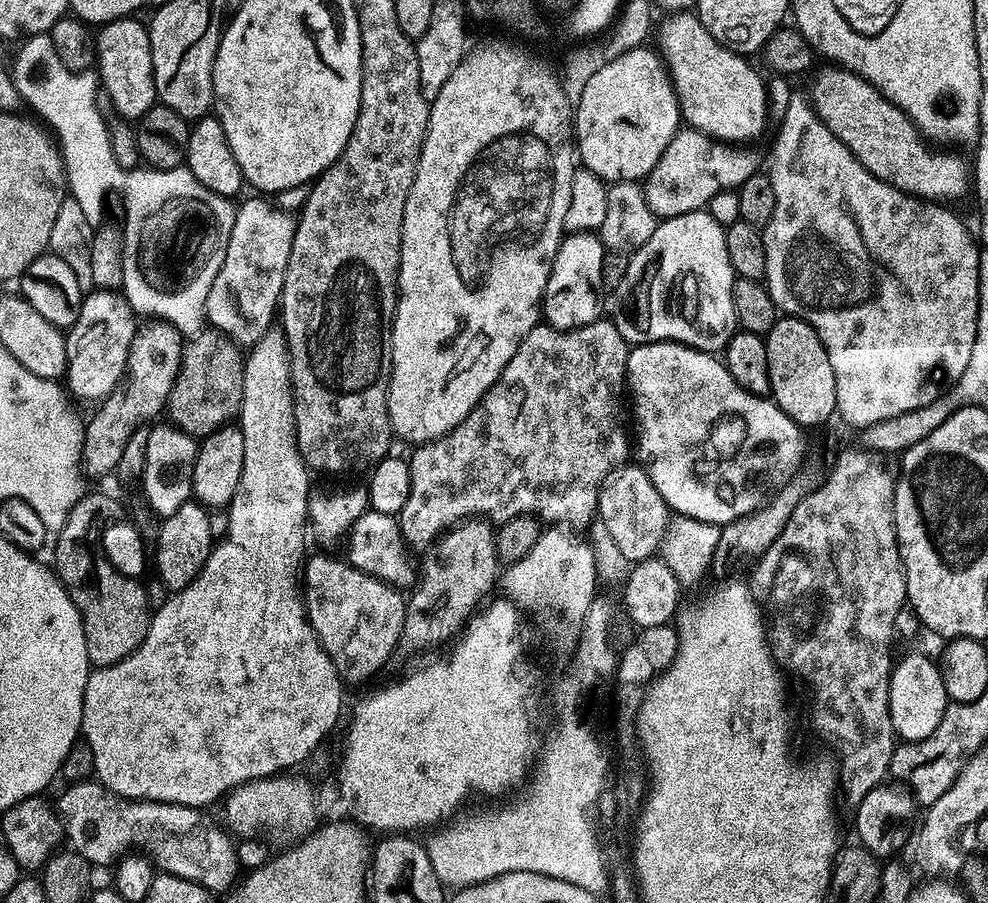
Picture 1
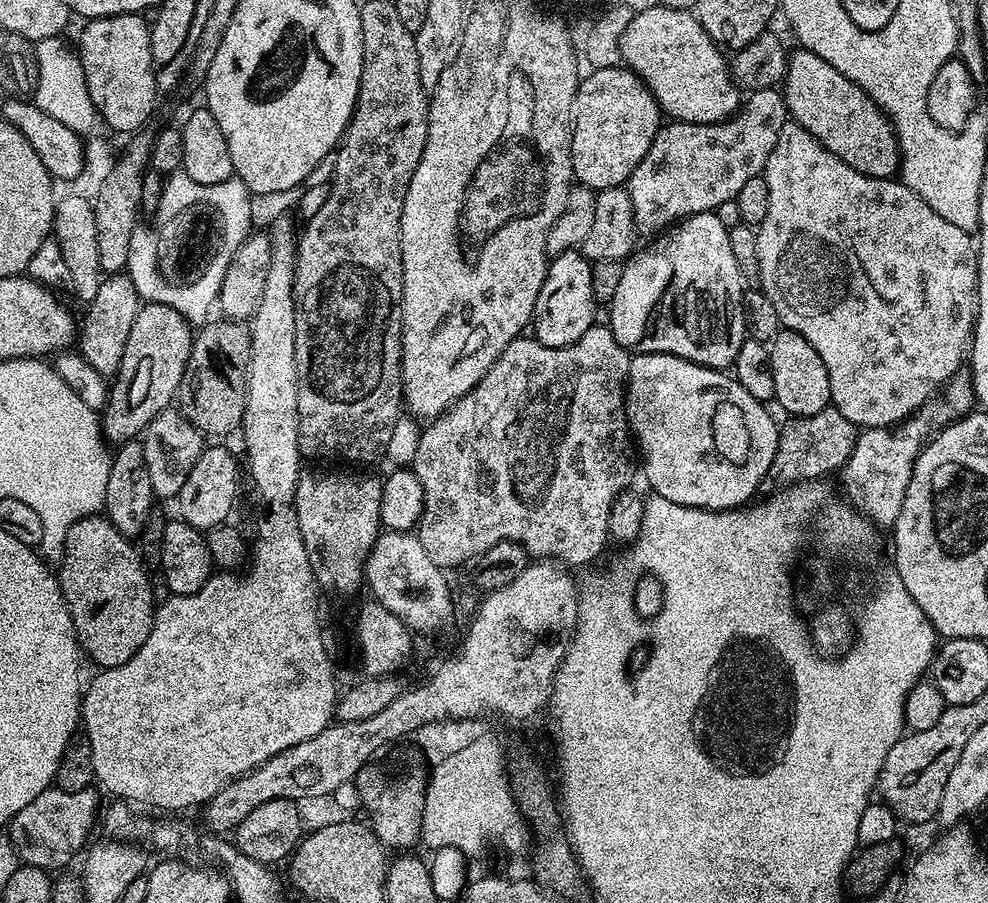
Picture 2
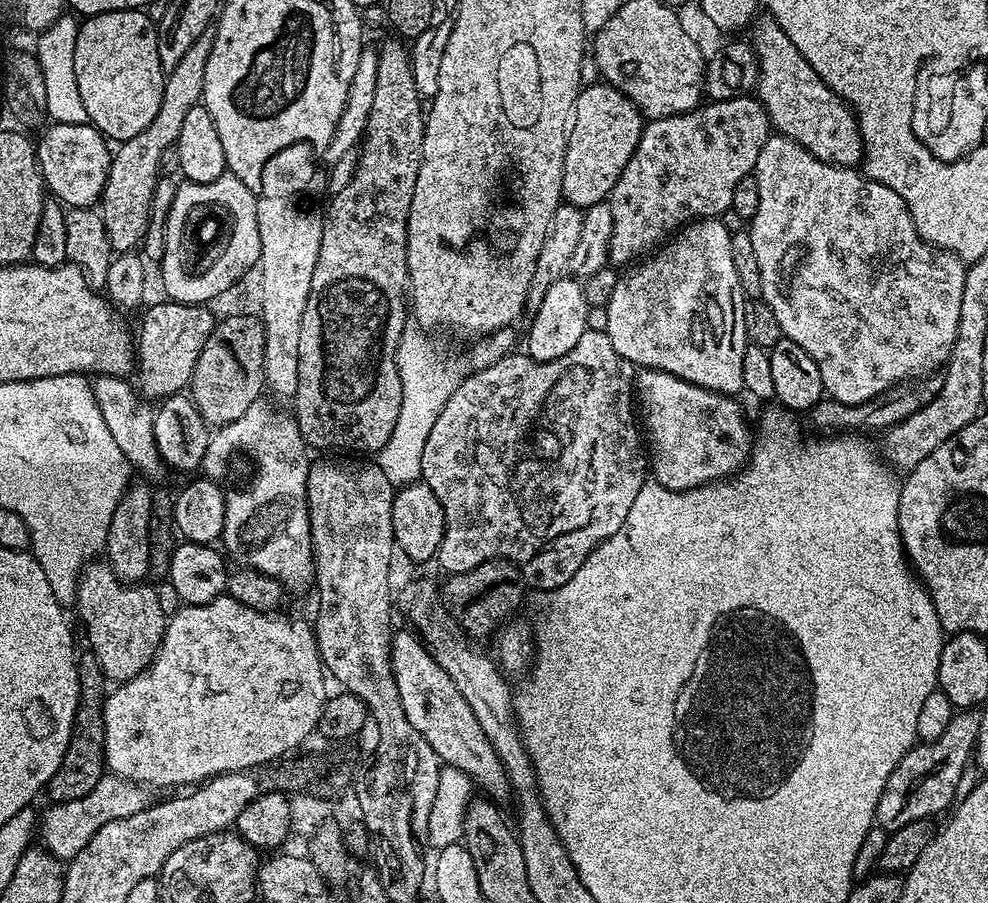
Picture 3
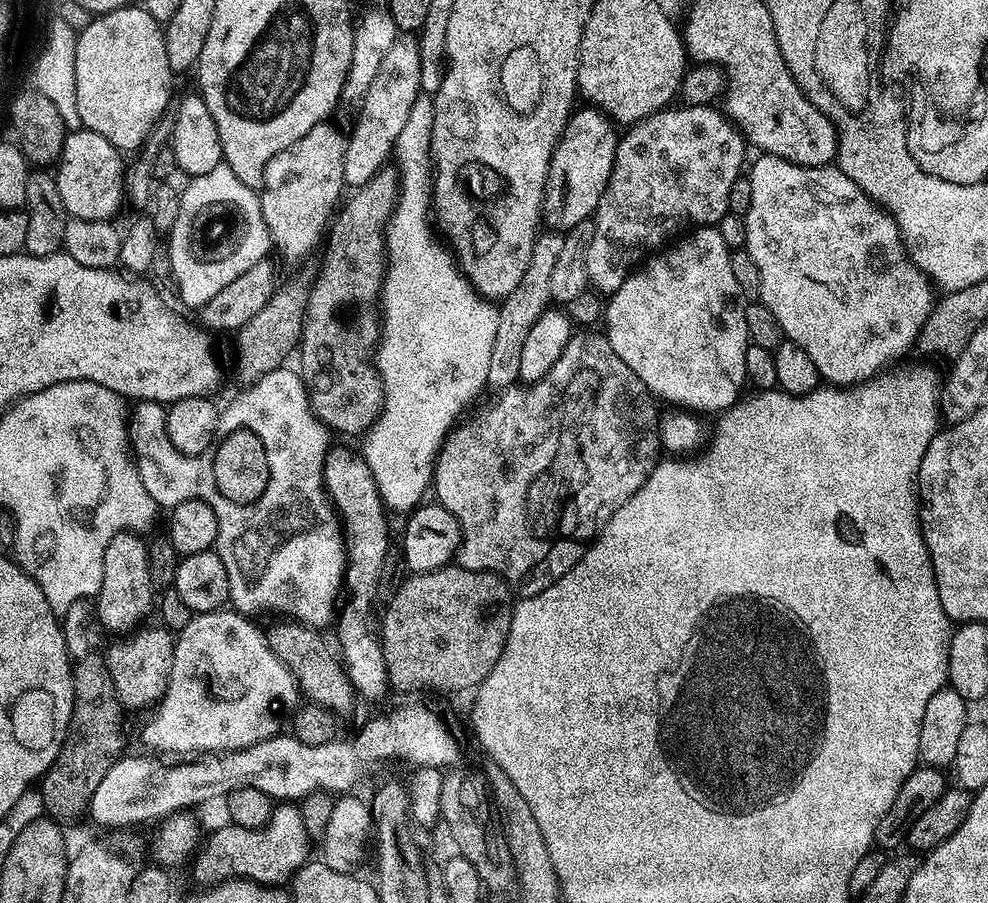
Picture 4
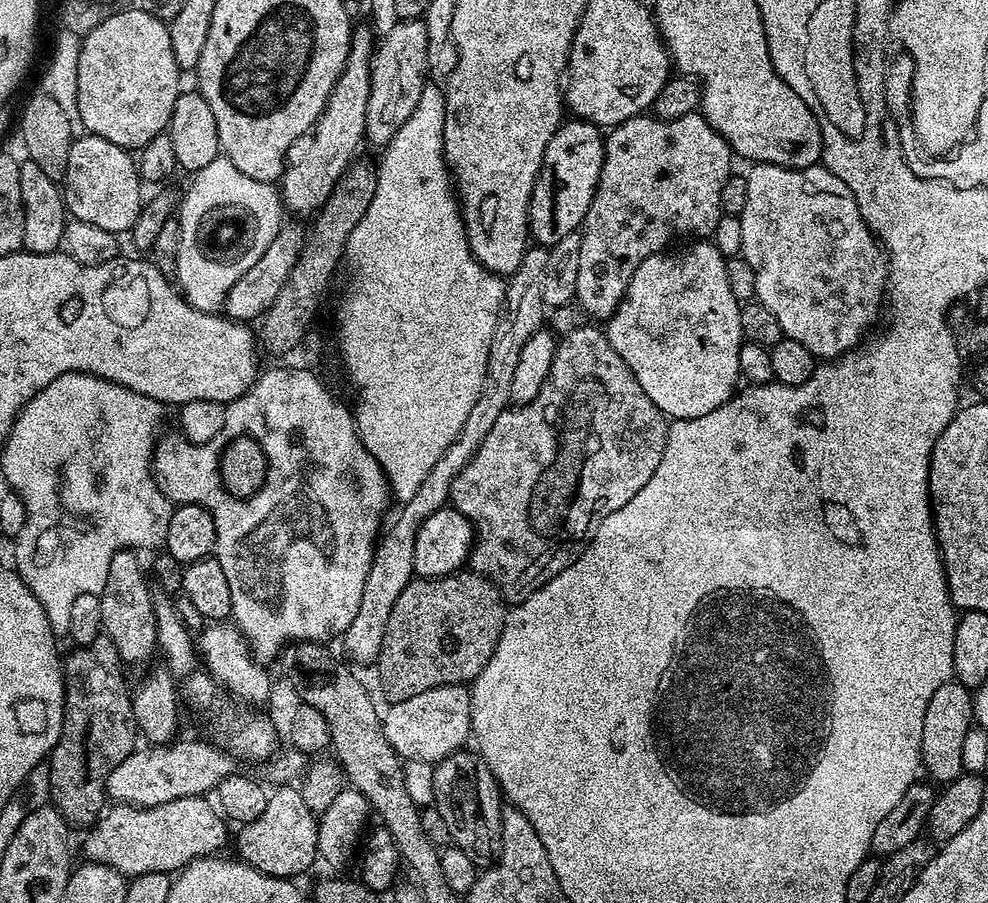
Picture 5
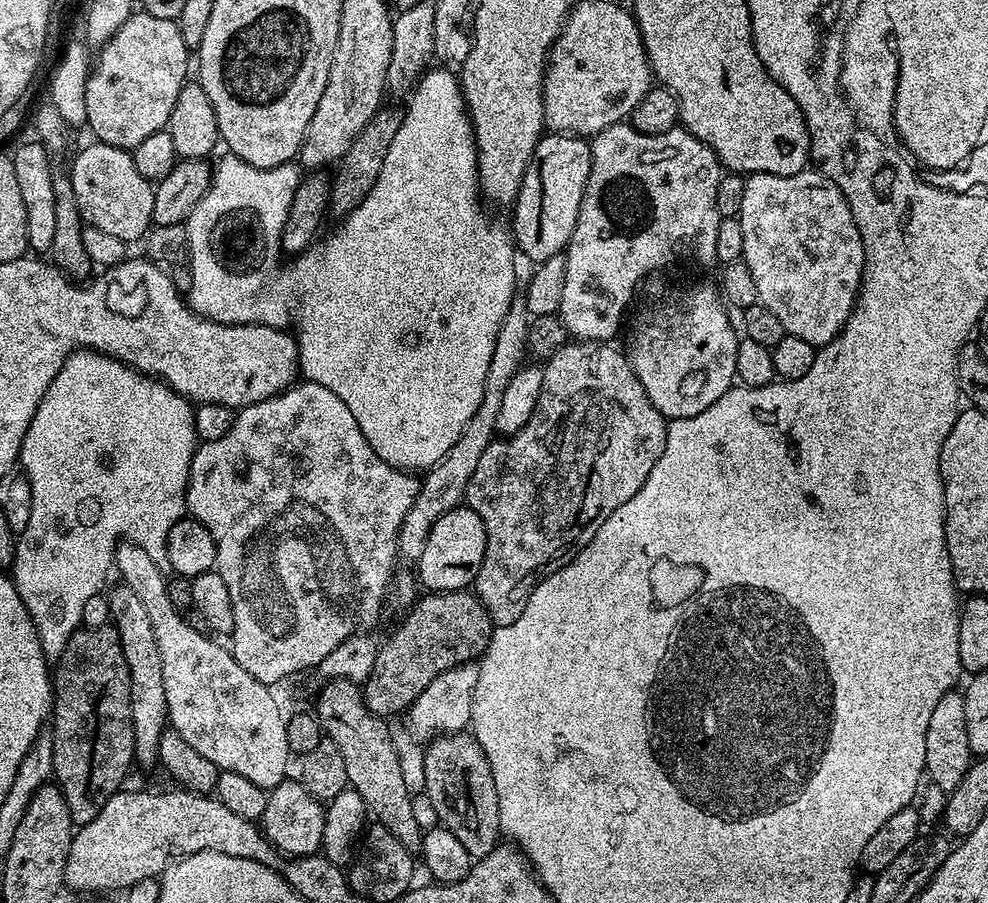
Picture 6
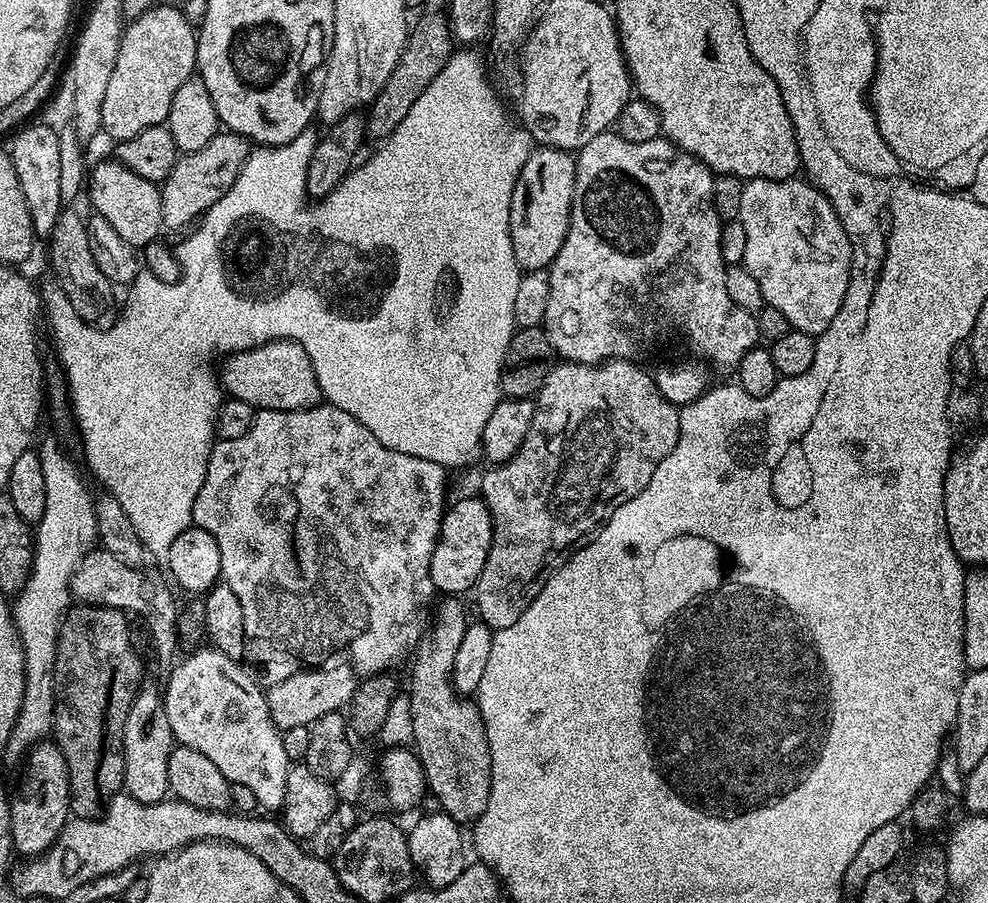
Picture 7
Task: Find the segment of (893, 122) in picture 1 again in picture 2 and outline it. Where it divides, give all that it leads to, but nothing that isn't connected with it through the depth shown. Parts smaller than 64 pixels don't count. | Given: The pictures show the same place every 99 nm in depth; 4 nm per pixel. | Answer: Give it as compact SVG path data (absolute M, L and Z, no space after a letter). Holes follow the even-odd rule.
M802 47L795 51L789 55L788 69L782 81L789 117L801 124L827 152L858 170L858 174L879 180L895 177L901 159L900 143L896 141L892 121L857 84L846 78L846 74L838 74L830 62Z

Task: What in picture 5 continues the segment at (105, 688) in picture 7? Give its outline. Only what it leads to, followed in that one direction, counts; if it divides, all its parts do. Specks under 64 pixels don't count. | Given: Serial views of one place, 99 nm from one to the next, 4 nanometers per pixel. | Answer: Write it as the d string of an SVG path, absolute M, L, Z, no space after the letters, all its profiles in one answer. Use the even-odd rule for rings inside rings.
M97 634L89 644L76 648L62 660L64 669L64 721L58 742L46 757L48 766L48 794L51 807L57 808L69 826L91 826L98 819L96 803L100 796L88 792L89 776L84 772L84 724L88 724L88 708L104 708L96 704L96 696L104 696L104 688L120 688L126 679L125 669L114 642L103 634Z

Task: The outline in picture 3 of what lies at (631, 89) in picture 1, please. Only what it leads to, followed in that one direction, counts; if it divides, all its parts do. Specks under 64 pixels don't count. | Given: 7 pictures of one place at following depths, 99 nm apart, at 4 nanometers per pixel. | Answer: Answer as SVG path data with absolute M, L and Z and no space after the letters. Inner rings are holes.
M607 82L599 83L592 84L589 88L588 85L581 87L580 93L576 95L564 146L564 173L560 191L567 203L583 209L590 208L600 201L607 201L612 187L618 182L618 178L626 166L626 162L630 162L646 123L645 117L640 115L639 108L628 97L623 96L619 90Z

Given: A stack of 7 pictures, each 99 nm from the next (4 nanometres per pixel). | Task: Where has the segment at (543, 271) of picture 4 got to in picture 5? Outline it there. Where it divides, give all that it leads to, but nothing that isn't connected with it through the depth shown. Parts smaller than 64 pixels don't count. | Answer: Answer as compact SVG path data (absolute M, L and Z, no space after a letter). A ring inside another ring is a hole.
M530 246L524 252L522 262L516 272L512 273L505 285L503 306L499 310L498 322L495 323L494 335L490 342L486 375L483 379L482 393L474 402L469 417L456 436L454 443L442 454L442 458L431 467L429 474L418 486L413 498L401 505L401 512L392 526L390 536L383 535L377 543L372 556L370 574L362 592L362 602L354 622L342 634L344 648L352 660L360 664L375 665L382 650L382 638L386 634L386 622L390 622L390 610L398 602L398 594L414 578L414 542L422 522L440 508L445 507L451 499L454 478L458 476L473 460L486 436L494 428L495 422L504 411L509 409L511 400L510 385L518 366L519 355L529 338L539 331L546 318L544 299L542 298L542 271L546 268L547 249L542 246Z

